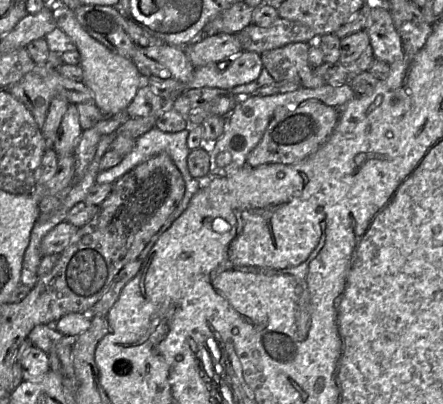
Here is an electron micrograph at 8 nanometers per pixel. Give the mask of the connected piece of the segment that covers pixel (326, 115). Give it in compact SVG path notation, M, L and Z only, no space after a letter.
M307 100L295 108L280 108L270 120L261 141L249 153L247 167L264 164L294 164L317 151L334 131L339 109L320 101Z

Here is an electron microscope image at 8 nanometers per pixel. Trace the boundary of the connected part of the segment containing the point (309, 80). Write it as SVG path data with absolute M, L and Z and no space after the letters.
M295 42L265 51L260 54L263 66L275 82L293 82L303 88L318 88L328 84L315 75L309 64L311 44Z

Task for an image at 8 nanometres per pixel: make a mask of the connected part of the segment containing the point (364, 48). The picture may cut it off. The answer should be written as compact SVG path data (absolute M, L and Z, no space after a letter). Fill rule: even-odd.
M365 30L340 39L339 64L351 76L369 71L374 60L373 48Z

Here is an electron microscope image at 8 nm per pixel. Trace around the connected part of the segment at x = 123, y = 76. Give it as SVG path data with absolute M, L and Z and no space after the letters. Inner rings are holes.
M61 3L59 7L55 7L55 20L57 26L73 40L80 53L80 66L83 70L82 82L92 91L95 105L104 116L112 116L126 110L144 83L144 79L134 62L112 52L105 45L92 38L81 27L75 13Z

